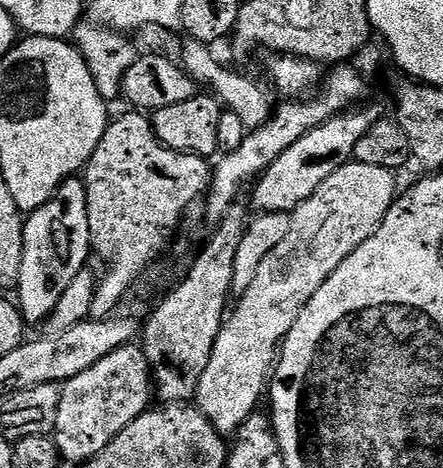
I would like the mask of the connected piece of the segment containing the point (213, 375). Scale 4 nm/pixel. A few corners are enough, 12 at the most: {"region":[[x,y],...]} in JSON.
{"region":[[349,162],[261,261],[201,376],[231,437],[305,305],[381,226],[396,172]]}

